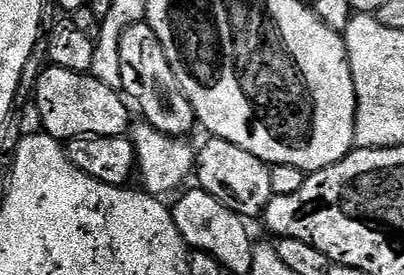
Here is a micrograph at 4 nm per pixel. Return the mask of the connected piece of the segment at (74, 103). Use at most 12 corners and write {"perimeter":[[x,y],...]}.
{"perimeter":[[51,65],[36,81],[41,128],[58,141],[129,130],[111,82]]}

